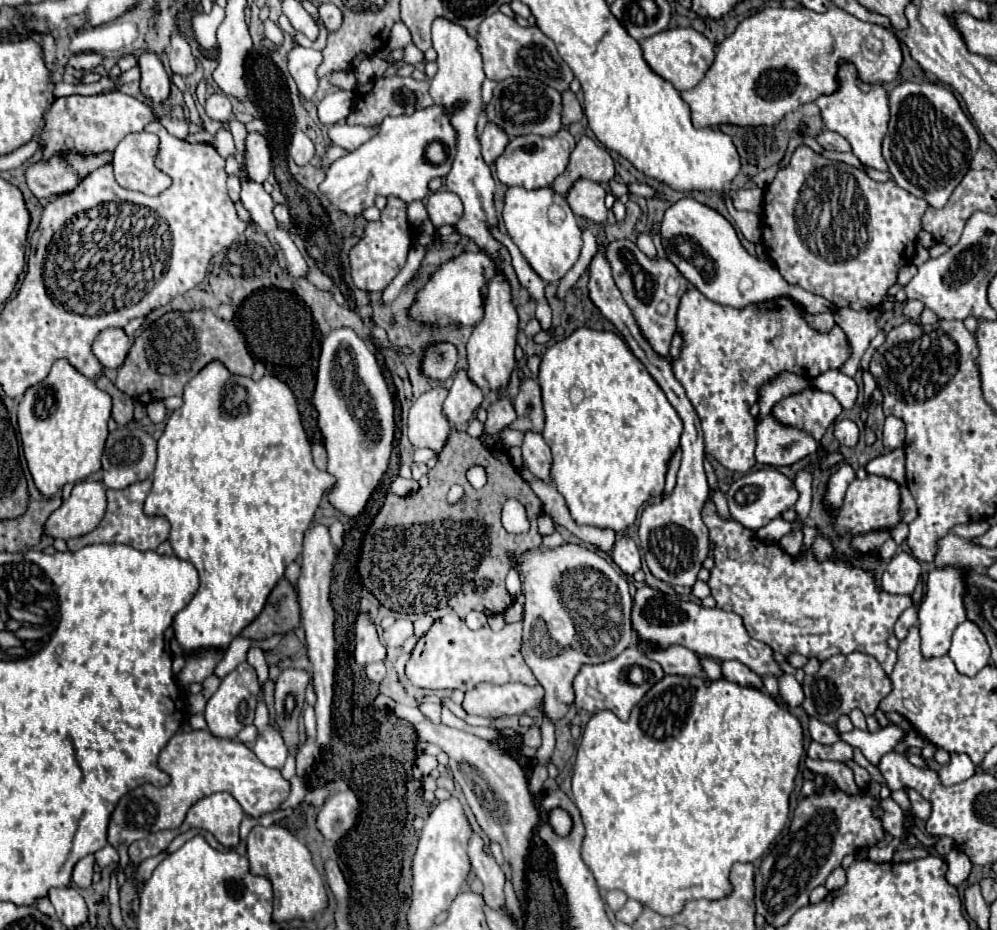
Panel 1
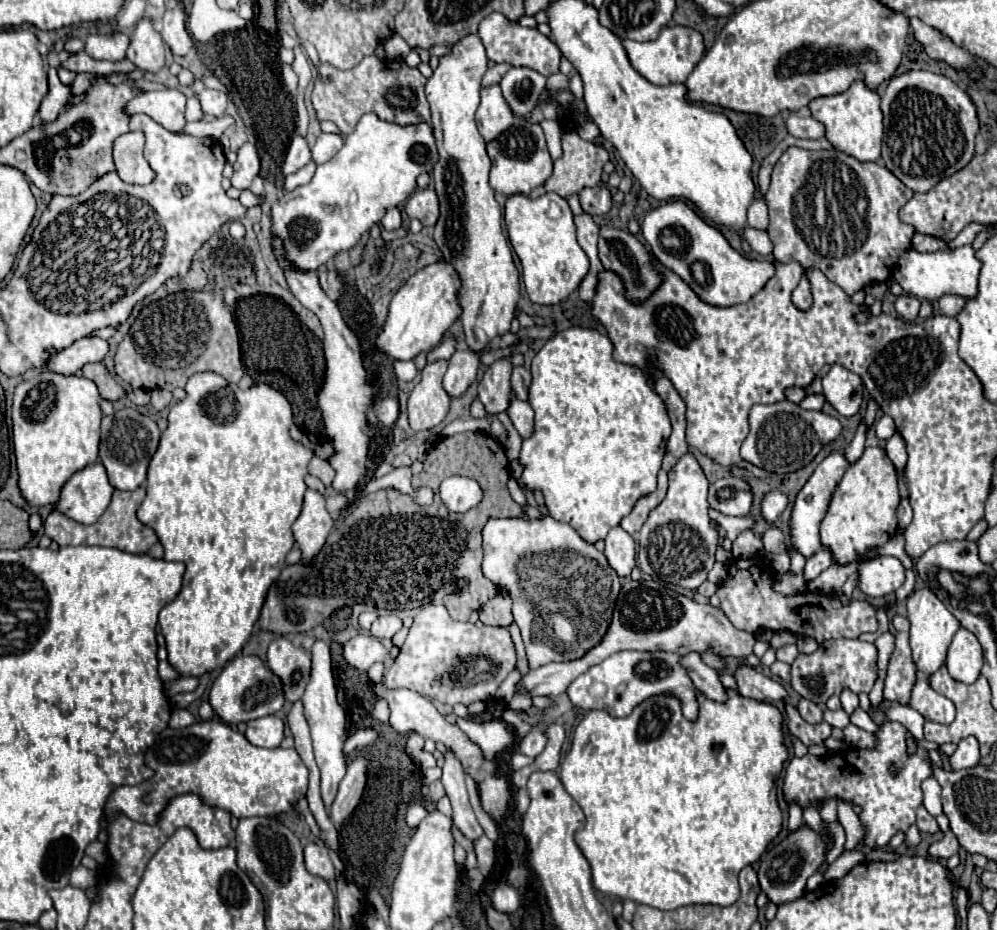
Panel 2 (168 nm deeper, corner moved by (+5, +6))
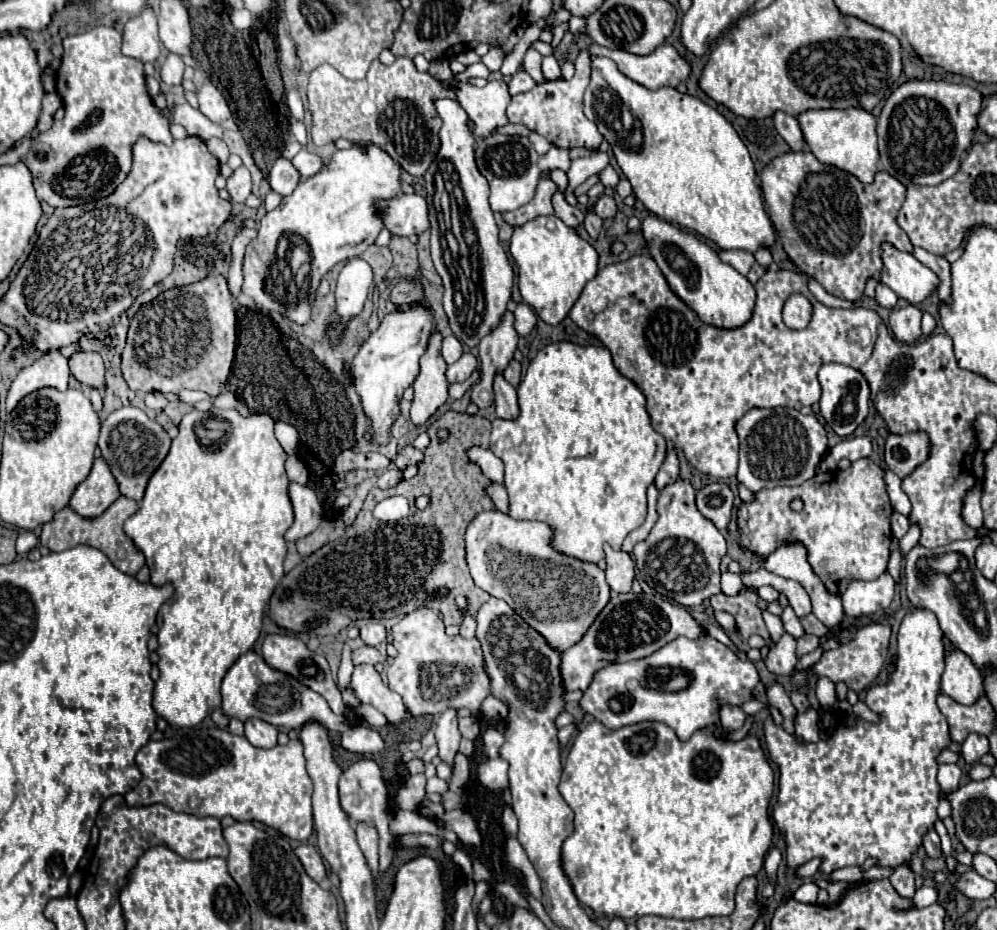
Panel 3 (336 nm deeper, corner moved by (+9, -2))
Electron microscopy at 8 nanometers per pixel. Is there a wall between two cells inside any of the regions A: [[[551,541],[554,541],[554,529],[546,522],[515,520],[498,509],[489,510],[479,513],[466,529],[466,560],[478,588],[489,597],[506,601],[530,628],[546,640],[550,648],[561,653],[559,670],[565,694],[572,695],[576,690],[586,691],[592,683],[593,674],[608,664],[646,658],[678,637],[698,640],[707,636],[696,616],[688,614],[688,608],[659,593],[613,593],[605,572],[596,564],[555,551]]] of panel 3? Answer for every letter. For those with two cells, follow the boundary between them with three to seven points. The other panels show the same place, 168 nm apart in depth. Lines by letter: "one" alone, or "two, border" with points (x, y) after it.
A: two, border (612, 592), (610, 599), (581, 638), (561, 653)

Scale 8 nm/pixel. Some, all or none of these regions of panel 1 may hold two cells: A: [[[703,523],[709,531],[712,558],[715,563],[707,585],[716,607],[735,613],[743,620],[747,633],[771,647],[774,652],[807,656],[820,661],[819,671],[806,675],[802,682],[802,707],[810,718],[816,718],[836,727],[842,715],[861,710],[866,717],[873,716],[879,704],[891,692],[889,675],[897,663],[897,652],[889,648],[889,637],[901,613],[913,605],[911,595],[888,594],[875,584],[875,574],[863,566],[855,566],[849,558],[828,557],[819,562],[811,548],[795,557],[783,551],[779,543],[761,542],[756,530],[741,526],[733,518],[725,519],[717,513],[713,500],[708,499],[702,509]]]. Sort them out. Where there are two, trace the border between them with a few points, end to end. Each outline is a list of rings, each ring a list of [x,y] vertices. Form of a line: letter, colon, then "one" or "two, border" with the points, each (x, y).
A: two, border (820, 662), (836, 653), (847, 654), (858, 651), (868, 653), (874, 657), (888, 675)

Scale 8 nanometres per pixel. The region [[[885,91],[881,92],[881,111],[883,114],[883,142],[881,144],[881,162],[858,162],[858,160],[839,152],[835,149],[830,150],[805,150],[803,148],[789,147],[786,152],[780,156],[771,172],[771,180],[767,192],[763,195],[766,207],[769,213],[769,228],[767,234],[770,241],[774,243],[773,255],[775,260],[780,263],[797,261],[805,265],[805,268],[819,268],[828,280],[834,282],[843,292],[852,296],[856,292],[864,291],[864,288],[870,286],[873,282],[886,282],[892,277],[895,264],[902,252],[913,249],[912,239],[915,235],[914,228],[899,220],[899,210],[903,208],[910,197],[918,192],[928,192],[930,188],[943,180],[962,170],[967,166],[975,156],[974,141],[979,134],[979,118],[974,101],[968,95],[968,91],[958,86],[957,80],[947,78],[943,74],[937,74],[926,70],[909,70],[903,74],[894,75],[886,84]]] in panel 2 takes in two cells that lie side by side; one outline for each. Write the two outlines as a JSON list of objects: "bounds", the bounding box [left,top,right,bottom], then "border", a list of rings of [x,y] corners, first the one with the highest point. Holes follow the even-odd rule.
[{"bounds":[881,70,979,193],"border":[[[909,70],[909,72],[904,72],[899,76],[894,75],[892,79],[887,82],[886,86],[885,91],[881,92],[881,111],[883,114],[884,129],[883,142],[881,144],[881,162],[883,165],[886,165],[886,168],[894,173],[904,185],[908,186],[908,188],[915,193],[928,192],[930,188],[933,188],[934,185],[938,184],[938,181],[943,180],[943,178],[946,178],[951,174],[955,174],[958,170],[962,170],[964,166],[967,166],[967,164],[971,162],[972,158],[975,156],[974,141],[977,137],[976,135],[979,134],[978,112],[974,105],[974,101],[968,95],[968,91],[960,88],[957,84],[957,80],[947,78],[947,76],[937,74],[933,71]]]},{"bounds":[763,147,915,296],"border":[[[789,147],[776,161],[776,165],[774,165],[771,172],[769,187],[765,195],[763,195],[769,213],[767,234],[770,237],[770,241],[774,243],[773,255],[775,260],[780,263],[797,261],[805,265],[805,268],[819,268],[828,277],[828,280],[834,282],[834,284],[842,288],[843,292],[846,292],[850,296],[856,294],[856,292],[864,291],[864,288],[870,286],[873,282],[886,282],[888,278],[892,277],[900,254],[914,248],[912,245],[912,239],[915,235],[914,228],[899,220],[899,210],[903,208],[903,204],[906,204],[907,200],[910,200],[910,197],[914,193],[894,173],[890,172],[882,162],[858,162],[852,156],[848,156],[848,154],[835,149],[812,151]]]}]

